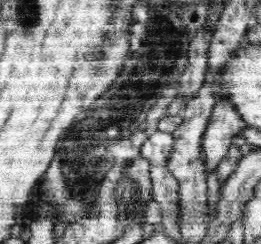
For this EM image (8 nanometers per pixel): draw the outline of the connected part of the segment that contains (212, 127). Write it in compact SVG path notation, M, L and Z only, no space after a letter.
M225 102L215 104L199 144L204 174L208 175L216 171L222 158L232 147L232 139L243 128L245 128L244 121L238 117L229 104Z

